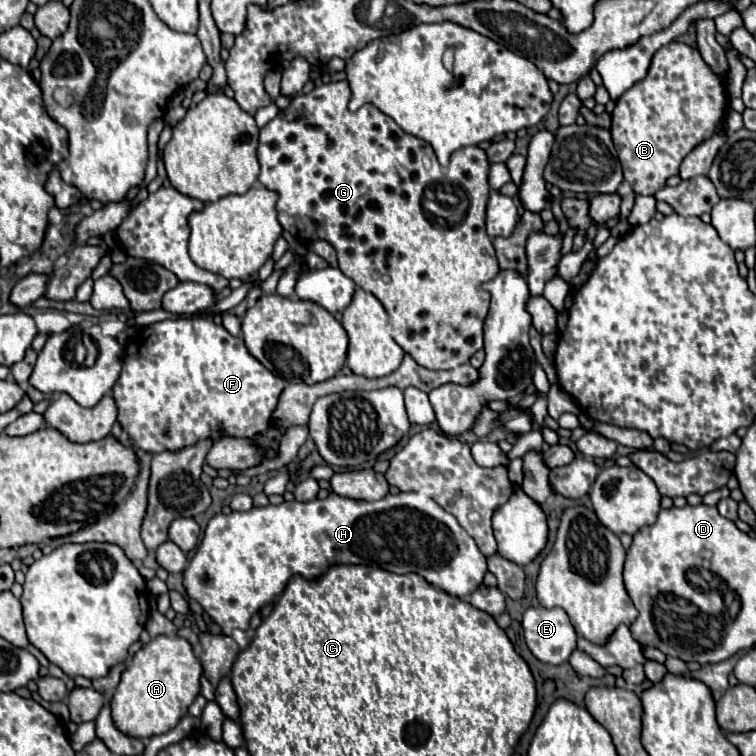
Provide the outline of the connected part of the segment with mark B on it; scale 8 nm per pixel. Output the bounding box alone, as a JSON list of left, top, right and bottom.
[611,41,729,195]

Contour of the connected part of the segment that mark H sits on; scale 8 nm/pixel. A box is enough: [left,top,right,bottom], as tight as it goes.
[185,493,487,635]

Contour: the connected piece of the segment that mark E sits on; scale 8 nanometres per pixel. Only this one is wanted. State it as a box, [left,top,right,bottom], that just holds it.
[521,607,575,665]

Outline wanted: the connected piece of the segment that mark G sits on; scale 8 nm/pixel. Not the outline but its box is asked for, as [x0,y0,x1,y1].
[257,81,499,369]

